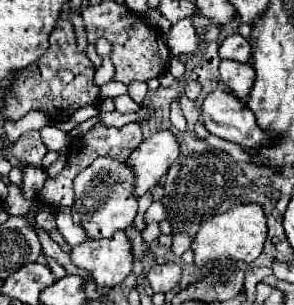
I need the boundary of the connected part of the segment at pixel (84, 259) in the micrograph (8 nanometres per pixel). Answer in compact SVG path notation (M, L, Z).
M117 233L113 239L91 239L73 247L71 263L87 269L97 289L117 287L133 267L131 245L125 233Z

